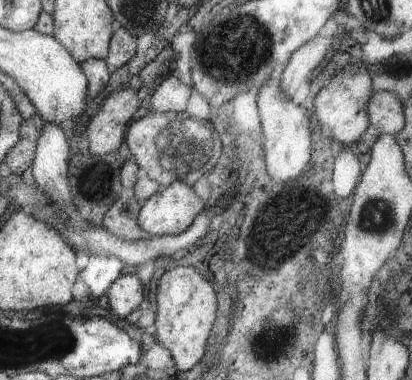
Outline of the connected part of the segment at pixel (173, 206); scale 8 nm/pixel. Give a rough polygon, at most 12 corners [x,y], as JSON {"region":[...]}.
{"region":[[139,176],[133,198],[149,236],[179,236],[201,212],[191,184]]}

